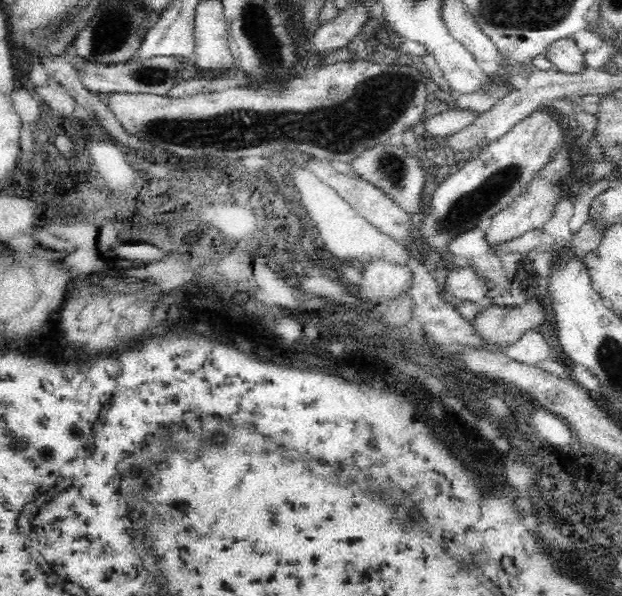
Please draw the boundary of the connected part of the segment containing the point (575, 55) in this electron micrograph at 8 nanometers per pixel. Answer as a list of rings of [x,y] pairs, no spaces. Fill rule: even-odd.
[[[571,37],[555,39],[544,48],[544,56],[551,62],[554,70],[562,73],[579,73],[585,70],[584,55],[576,47]]]

